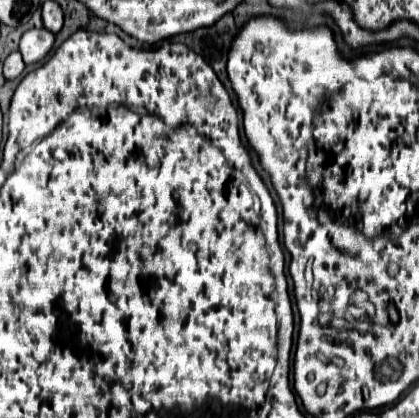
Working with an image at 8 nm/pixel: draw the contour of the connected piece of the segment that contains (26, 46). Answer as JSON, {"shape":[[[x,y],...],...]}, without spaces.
{"shape":[[[28,29],[20,39],[20,55],[26,65],[40,63],[54,45],[54,33],[46,29]]]}

